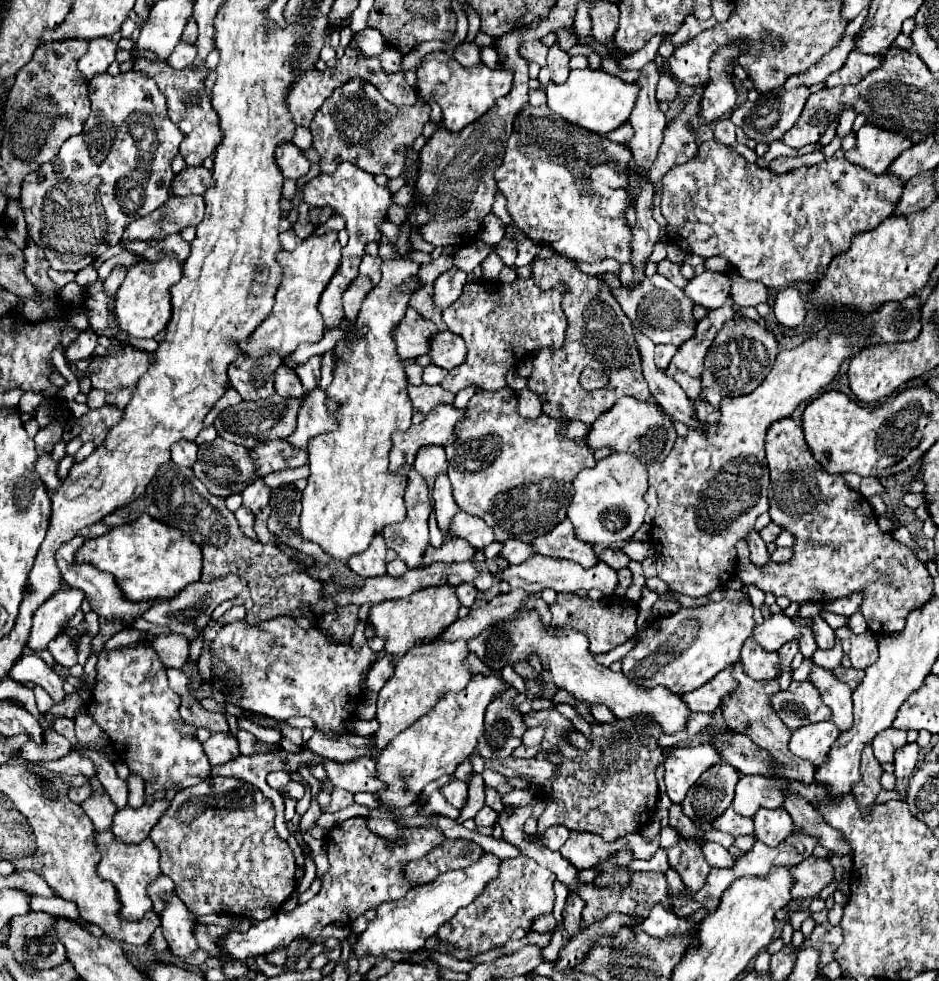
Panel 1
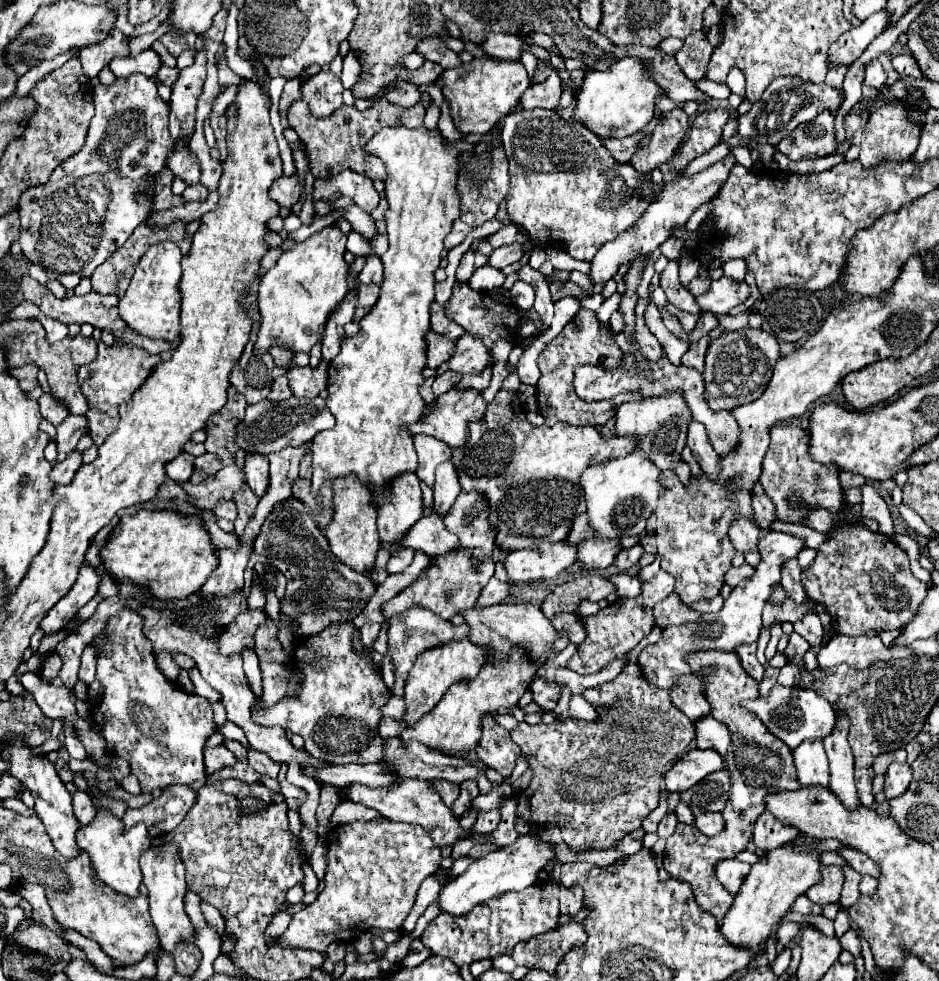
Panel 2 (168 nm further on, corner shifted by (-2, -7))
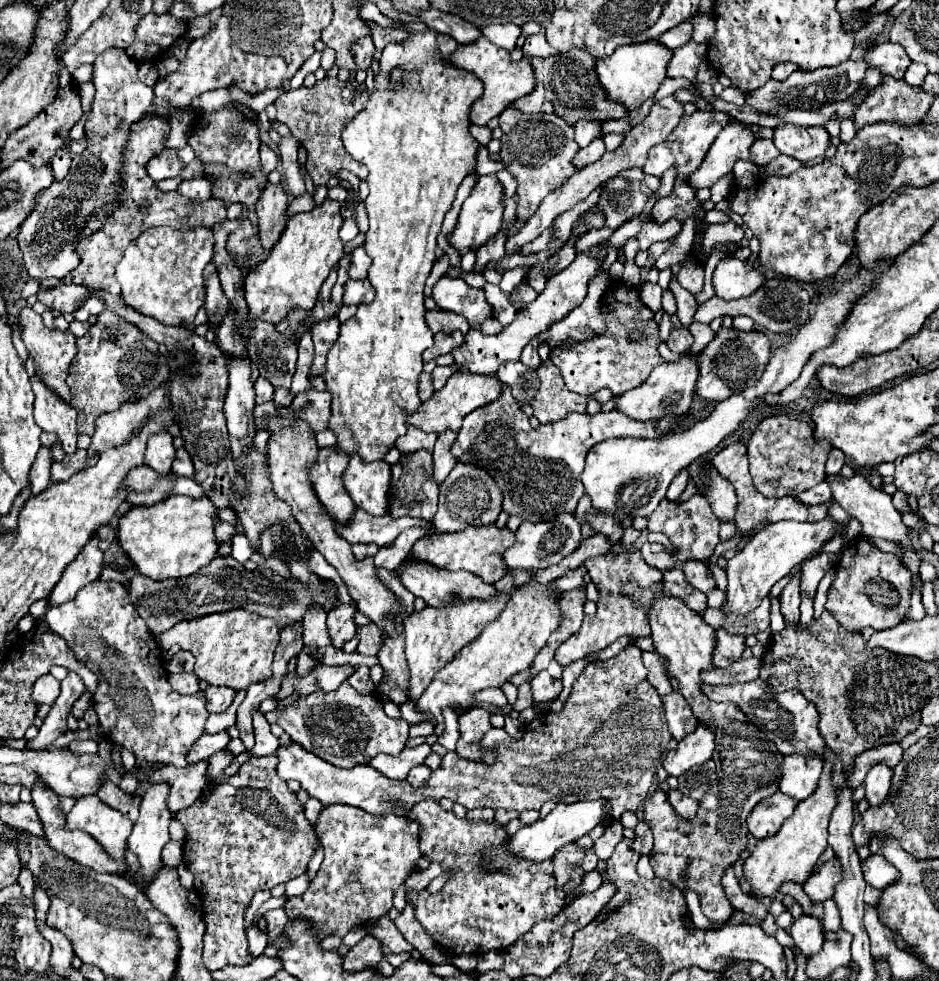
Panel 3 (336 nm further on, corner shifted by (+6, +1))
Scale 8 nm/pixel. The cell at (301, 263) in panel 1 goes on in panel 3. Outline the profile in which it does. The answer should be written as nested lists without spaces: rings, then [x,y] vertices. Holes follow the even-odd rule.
[[[327,198],[311,212],[295,214],[289,218],[267,260],[261,262],[257,272],[251,272],[245,278],[245,300],[249,306],[249,318],[253,322],[267,320],[271,324],[279,324],[291,310],[311,310],[315,306],[321,284],[343,258],[343,242],[339,240],[343,218],[339,208],[339,202]]]

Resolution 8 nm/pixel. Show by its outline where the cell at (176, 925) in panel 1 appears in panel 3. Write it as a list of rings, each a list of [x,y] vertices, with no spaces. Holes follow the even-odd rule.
[[[157,784],[153,788],[147,788],[143,794],[143,802],[139,806],[139,820],[133,824],[133,832],[127,838],[127,846],[133,854],[137,854],[139,864],[141,864],[141,872],[143,872],[143,888],[147,890],[149,884],[153,882],[153,878],[157,876],[157,872],[163,868],[163,860],[161,860],[161,850],[165,848],[165,844],[171,840],[169,836],[169,824],[171,824],[171,812],[165,808],[165,796],[167,796],[169,788],[165,788],[165,784]]]

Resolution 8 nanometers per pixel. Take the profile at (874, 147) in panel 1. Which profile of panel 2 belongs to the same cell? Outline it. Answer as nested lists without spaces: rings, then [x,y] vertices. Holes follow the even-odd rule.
[[[889,102],[877,110],[871,112],[867,126],[863,130],[863,140],[861,140],[861,164],[863,166],[875,166],[881,160],[909,160],[913,156],[913,152],[919,146],[919,132],[921,128],[917,128],[917,124],[913,124],[913,120],[909,120],[909,116],[905,116],[905,104],[903,102]]]

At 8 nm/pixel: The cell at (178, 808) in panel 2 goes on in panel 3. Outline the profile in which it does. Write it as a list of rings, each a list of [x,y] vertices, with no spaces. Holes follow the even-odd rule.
[[[197,762],[189,764],[185,768],[173,768],[165,766],[161,770],[155,770],[149,778],[149,786],[157,782],[167,782],[169,784],[169,798],[167,798],[167,808],[171,812],[189,808],[199,796],[203,786],[209,782],[207,776],[207,762]]]

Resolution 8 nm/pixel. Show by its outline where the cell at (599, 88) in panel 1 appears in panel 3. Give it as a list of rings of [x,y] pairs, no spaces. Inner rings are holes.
[[[649,40],[643,44],[621,46],[611,56],[599,58],[595,62],[595,70],[599,76],[599,84],[603,86],[607,94],[607,100],[621,104],[627,112],[637,110],[647,98],[651,98],[659,90],[661,82],[667,78],[665,70],[667,70],[667,62],[671,54],[673,52],[665,48],[663,44],[659,44],[657,40]]]

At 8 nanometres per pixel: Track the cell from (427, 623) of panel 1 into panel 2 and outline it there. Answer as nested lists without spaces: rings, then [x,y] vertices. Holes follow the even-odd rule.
[[[457,548],[457,552],[449,552],[449,556],[437,556],[433,560],[433,564],[429,568],[425,568],[425,572],[421,572],[421,576],[417,578],[417,582],[413,582],[411,586],[407,586],[405,590],[401,590],[395,598],[391,598],[383,612],[385,618],[399,614],[411,606],[423,606],[429,608],[431,612],[435,612],[437,616],[441,616],[443,620],[449,620],[453,614],[457,614],[463,608],[471,608],[481,590],[485,588],[485,584],[489,582],[489,578],[493,576],[495,570],[495,562],[491,556],[481,556],[479,564],[473,564],[473,552],[469,552],[469,548]],[[445,592],[451,594],[449,600],[445,600]]]

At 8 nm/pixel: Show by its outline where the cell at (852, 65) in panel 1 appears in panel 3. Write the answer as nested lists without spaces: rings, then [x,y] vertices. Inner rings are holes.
[[[883,42],[869,48],[865,52],[865,62],[867,62],[867,68],[879,70],[881,76],[893,76],[897,80],[903,78],[907,66],[911,64],[905,50],[893,42]]]

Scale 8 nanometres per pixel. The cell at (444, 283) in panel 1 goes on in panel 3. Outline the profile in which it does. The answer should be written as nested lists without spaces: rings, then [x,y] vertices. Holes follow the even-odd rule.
[[[495,174],[489,176],[479,176],[475,188],[471,190],[469,198],[463,202],[459,220],[455,230],[449,236],[449,244],[457,254],[467,254],[471,250],[477,250],[479,246],[483,246],[491,236],[497,234],[497,230],[501,228],[501,216],[503,216],[503,186],[499,184]]]

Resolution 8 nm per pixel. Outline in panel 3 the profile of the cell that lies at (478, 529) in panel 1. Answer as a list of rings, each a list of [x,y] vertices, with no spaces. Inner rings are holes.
[[[357,508],[357,514],[353,514],[353,520],[349,520],[349,524],[337,526],[341,536],[345,536],[345,540],[349,540],[349,544],[375,542],[377,546],[391,544],[397,538],[397,534],[401,534],[405,528],[421,528],[421,530],[425,530],[425,536],[435,534],[433,524],[427,520],[413,518],[413,516],[375,518],[375,516],[369,516],[367,512],[363,512],[361,508]]]

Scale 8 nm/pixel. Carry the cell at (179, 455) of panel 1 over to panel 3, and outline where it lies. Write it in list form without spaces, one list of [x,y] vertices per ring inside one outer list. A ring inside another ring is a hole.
[[[159,432],[153,434],[147,440],[147,450],[145,450],[145,464],[155,468],[157,472],[171,472],[171,464],[175,460],[175,446],[173,446],[173,436],[169,432]]]

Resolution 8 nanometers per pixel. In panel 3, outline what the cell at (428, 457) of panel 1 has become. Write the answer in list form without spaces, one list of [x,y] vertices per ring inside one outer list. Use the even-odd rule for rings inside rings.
[[[409,426],[407,428],[407,434],[401,436],[397,440],[397,450],[401,454],[409,454],[409,452],[417,452],[417,450],[427,450],[427,452],[433,452],[433,444],[437,440],[437,434],[427,434],[419,428],[413,428]]]

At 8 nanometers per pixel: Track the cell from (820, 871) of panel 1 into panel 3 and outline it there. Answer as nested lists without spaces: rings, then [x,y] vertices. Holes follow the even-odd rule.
[[[833,858],[821,864],[821,868],[809,876],[809,880],[803,884],[803,890],[813,902],[825,902],[833,896],[833,888],[839,880],[841,880],[841,864],[837,858]]]

